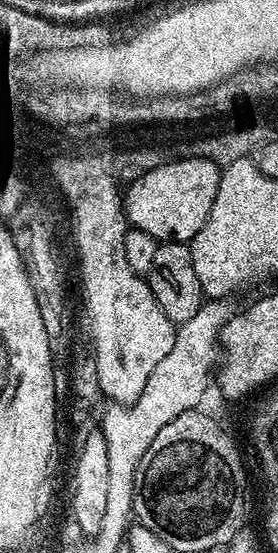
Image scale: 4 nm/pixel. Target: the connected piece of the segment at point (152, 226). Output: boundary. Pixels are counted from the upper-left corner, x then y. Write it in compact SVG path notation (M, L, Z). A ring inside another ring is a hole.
M181 155L178 161L166 159L161 165L135 181L128 182L123 193L125 220L132 228L147 231L159 243L162 241L190 242L207 223L215 191L219 191L221 169L207 158Z

